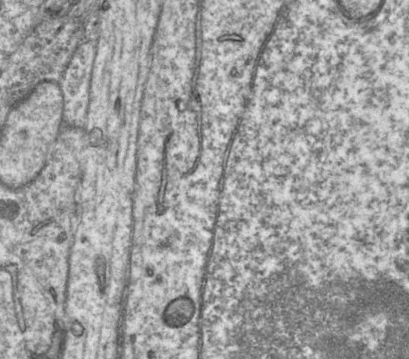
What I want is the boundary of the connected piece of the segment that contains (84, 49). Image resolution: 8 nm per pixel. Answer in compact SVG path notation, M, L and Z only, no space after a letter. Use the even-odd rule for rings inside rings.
M82 41L58 81L63 95L63 125L85 128L96 42Z

